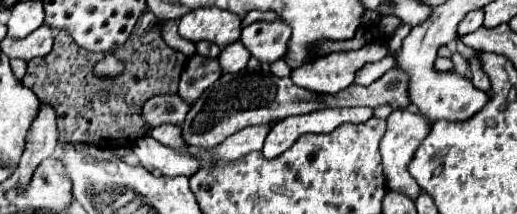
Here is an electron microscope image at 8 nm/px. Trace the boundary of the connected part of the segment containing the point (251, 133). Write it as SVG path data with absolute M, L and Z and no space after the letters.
M254 125L254 127L244 127L242 131L230 135L222 145L218 145L214 151L196 151L202 159L202 167L210 165L214 159L224 159L224 161L234 161L240 159L242 155L250 151L260 151L266 135L270 133L272 125Z

